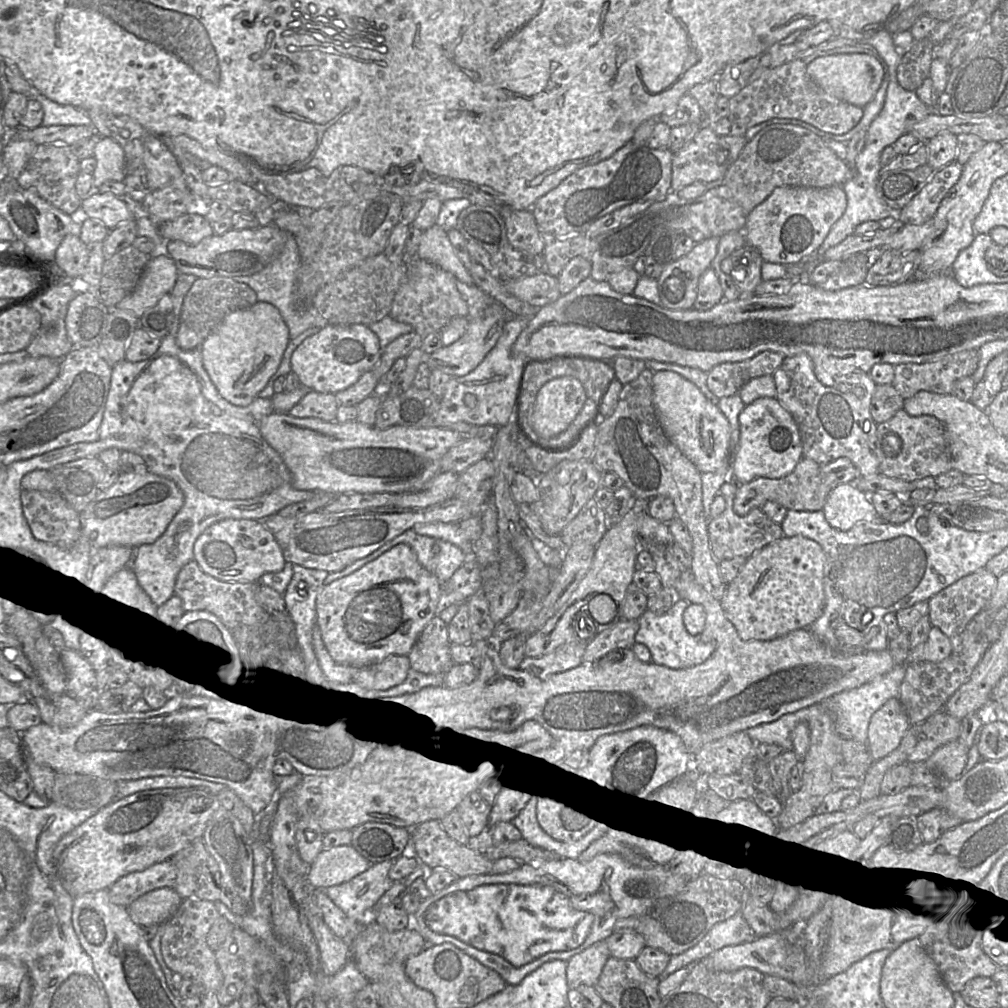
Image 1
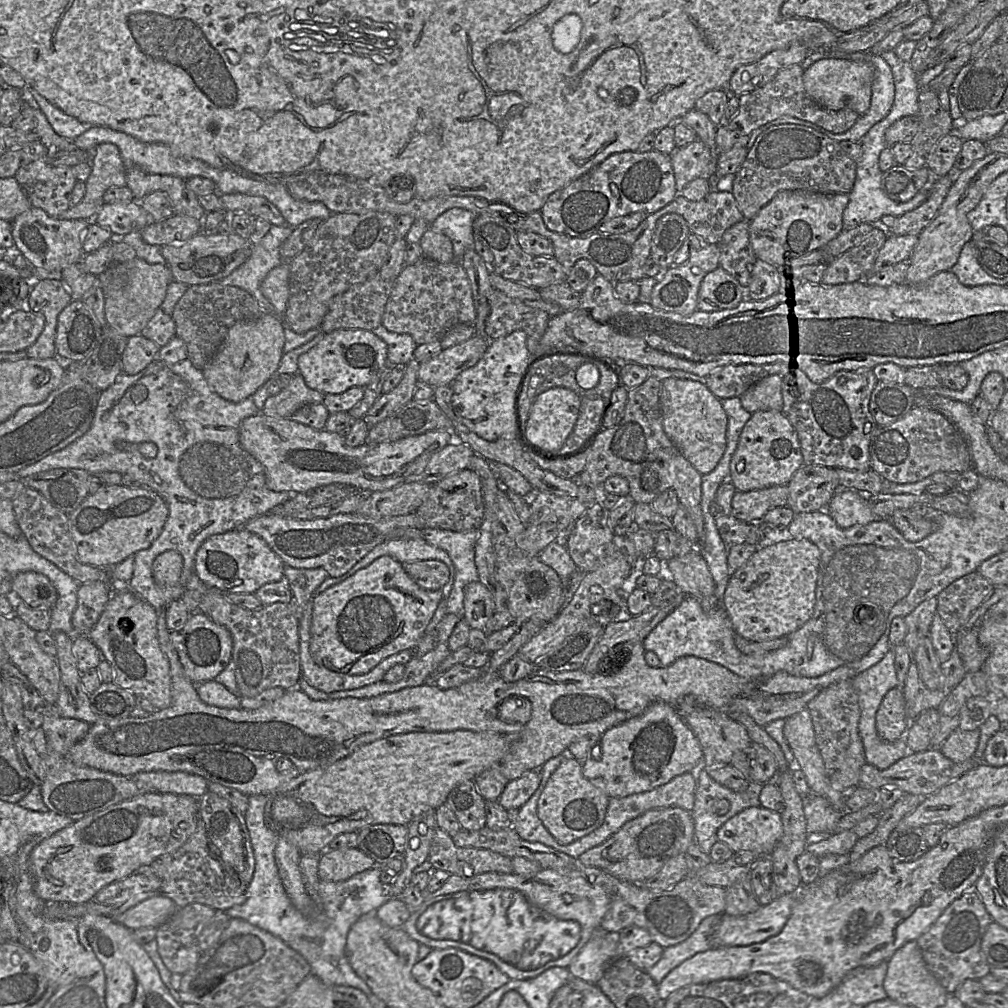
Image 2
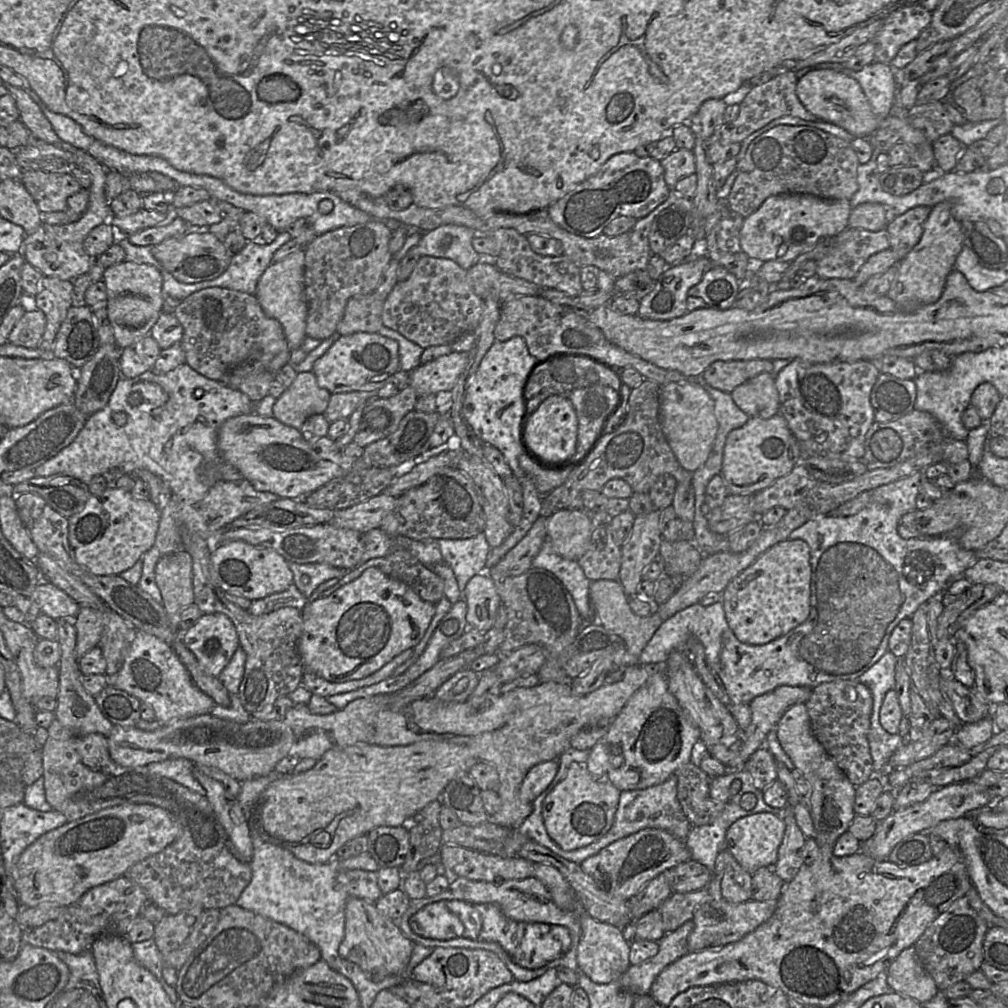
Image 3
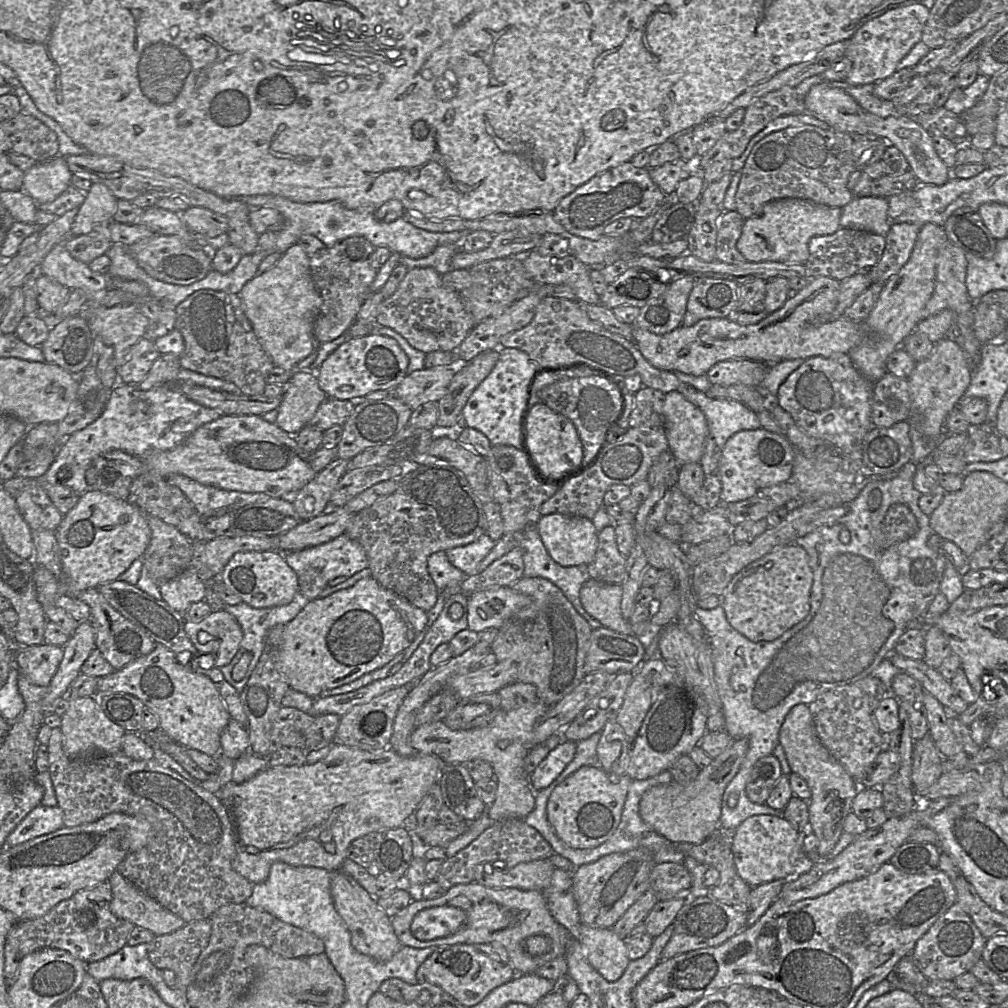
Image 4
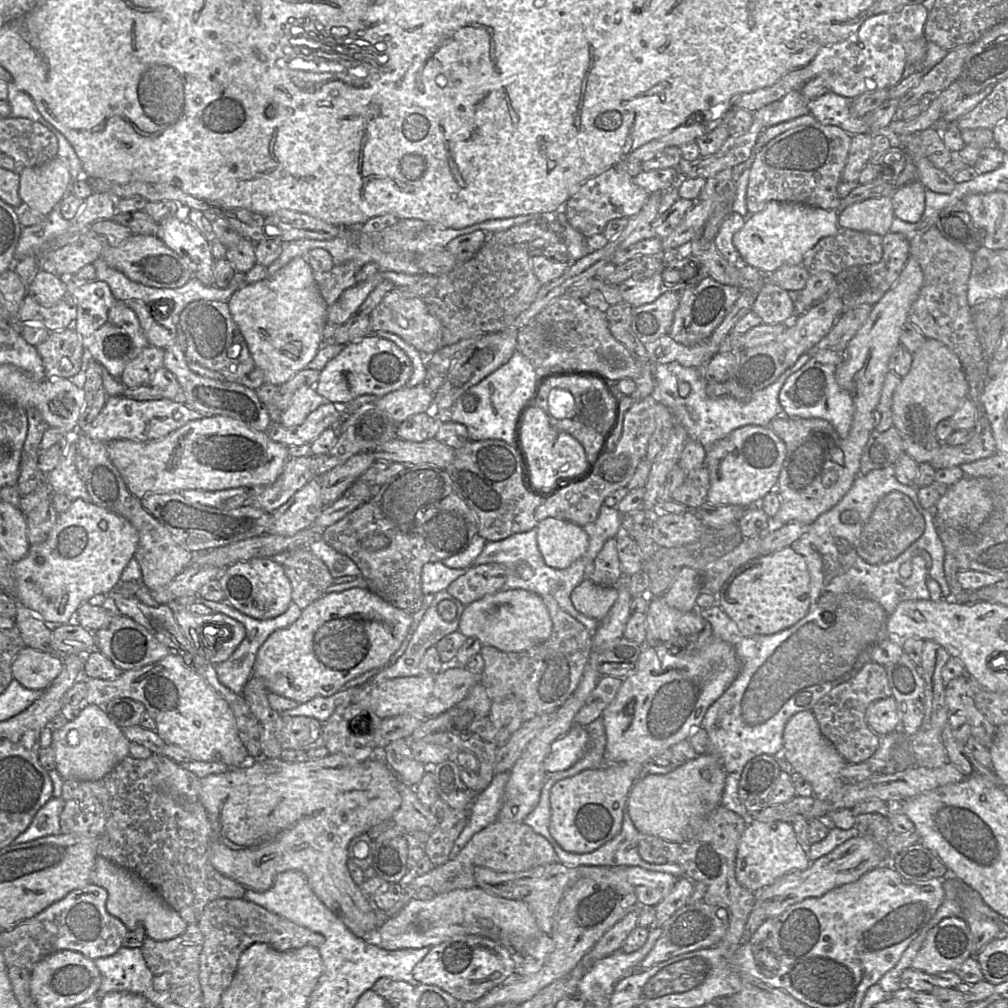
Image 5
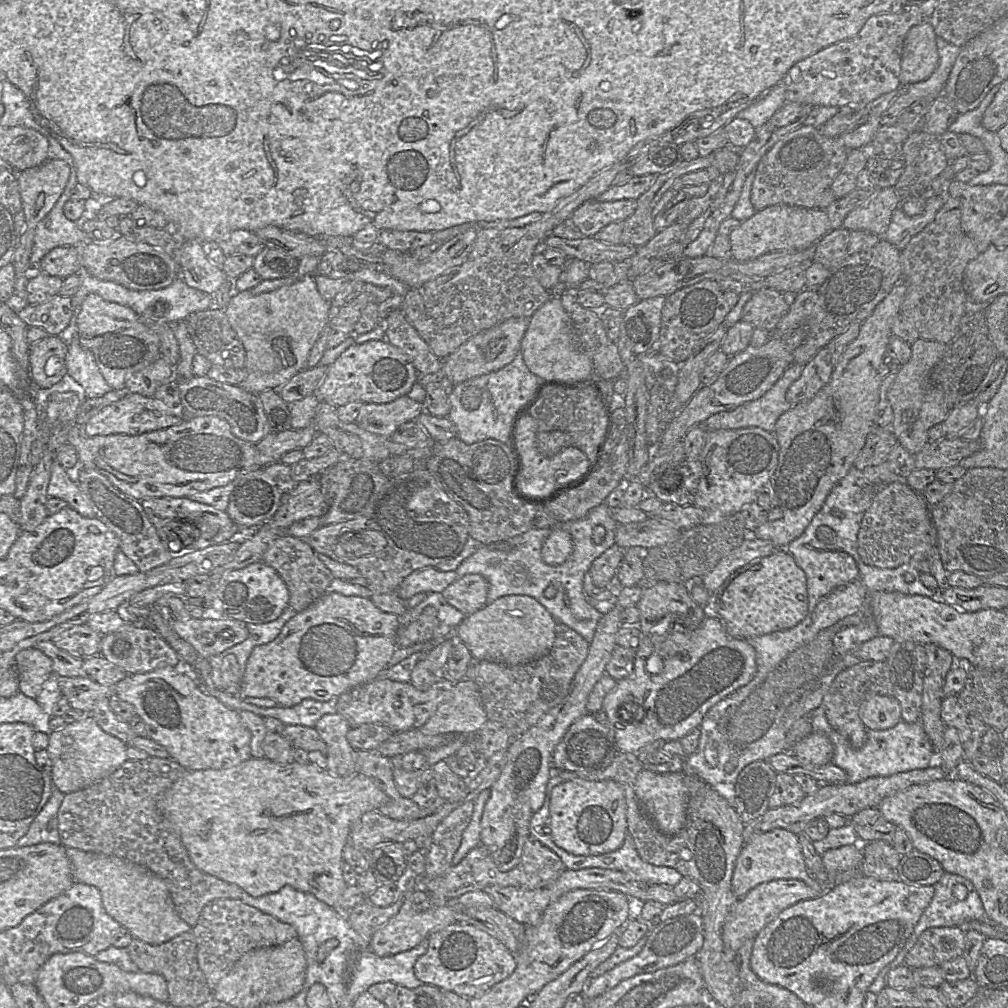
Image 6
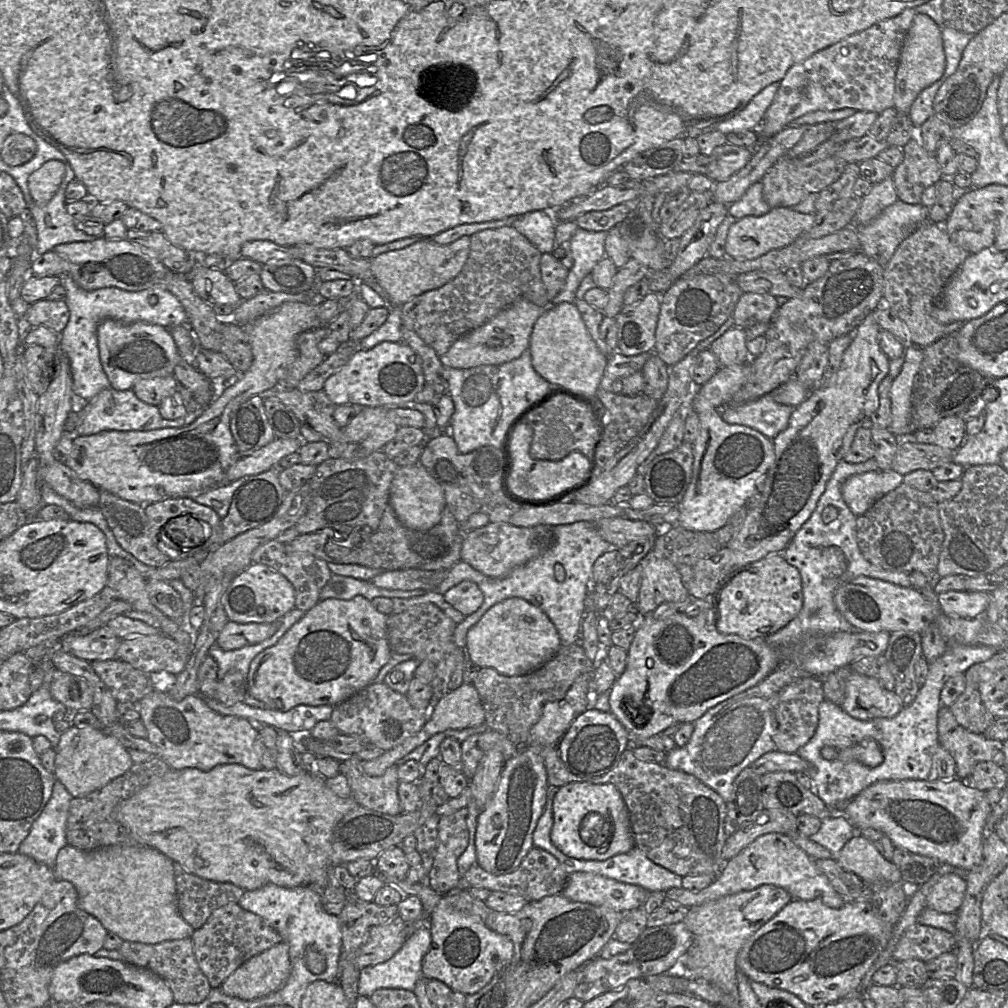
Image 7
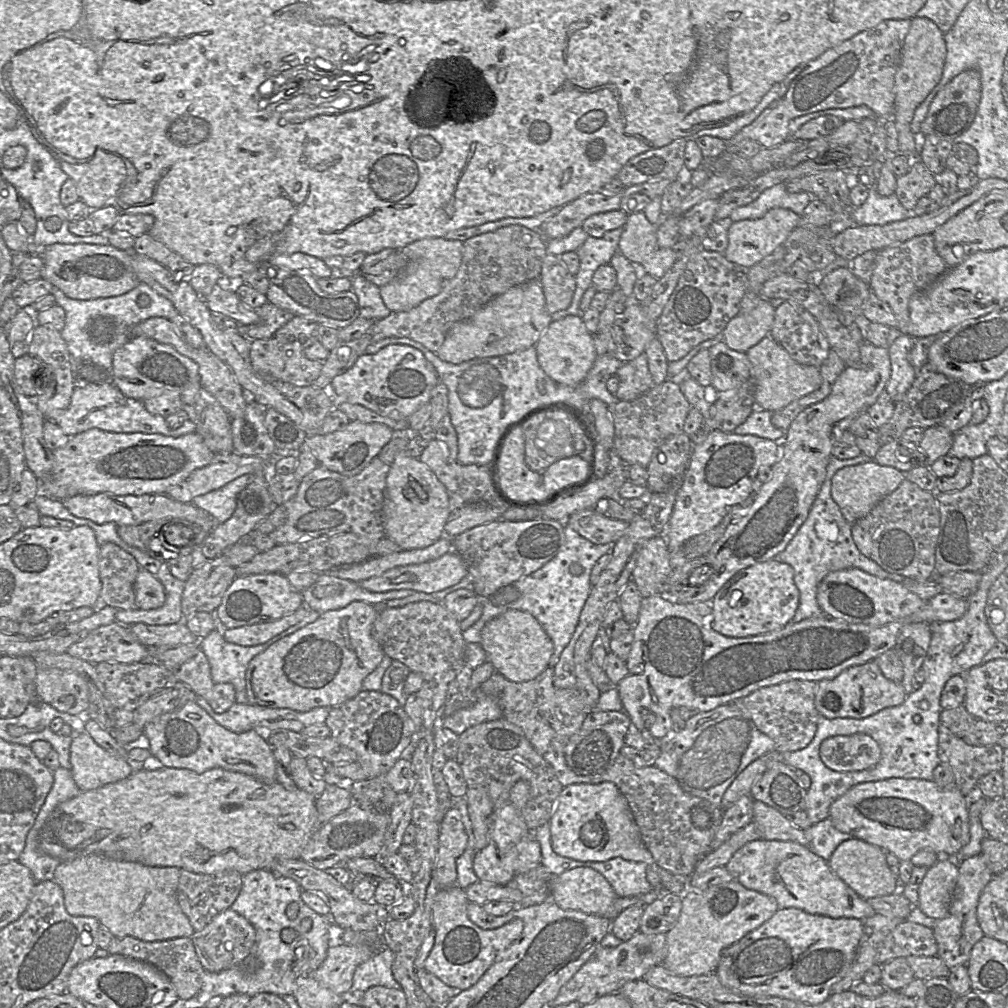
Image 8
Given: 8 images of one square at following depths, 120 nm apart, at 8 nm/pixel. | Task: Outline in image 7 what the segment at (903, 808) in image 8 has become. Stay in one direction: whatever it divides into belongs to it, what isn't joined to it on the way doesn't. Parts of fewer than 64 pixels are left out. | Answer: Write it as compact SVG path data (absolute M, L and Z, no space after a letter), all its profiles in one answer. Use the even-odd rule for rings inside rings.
M932 776L926 780L879 781L846 803L841 814L845 815L857 829L873 828L881 831L890 838L895 847L937 859L940 864L950 864L970 871L983 861L985 840L983 830L993 807L988 802L985 792L957 777L949 780Z

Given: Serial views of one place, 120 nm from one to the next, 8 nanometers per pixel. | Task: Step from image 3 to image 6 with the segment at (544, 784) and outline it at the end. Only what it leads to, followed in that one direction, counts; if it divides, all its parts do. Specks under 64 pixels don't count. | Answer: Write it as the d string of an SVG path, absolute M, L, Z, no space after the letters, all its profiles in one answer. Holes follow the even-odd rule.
M586 712L567 730L555 747L552 755L552 773L556 771L597 772L611 764L619 750L615 743L614 731L608 724L599 723L593 714Z

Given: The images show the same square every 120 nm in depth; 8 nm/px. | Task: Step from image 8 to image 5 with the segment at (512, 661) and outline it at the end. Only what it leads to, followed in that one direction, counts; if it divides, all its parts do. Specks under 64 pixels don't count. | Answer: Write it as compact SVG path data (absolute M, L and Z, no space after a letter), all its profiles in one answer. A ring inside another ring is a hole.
M514 589L488 595L464 608L459 632L466 638L477 638L483 646L492 646L503 652L522 652L546 641L552 632L552 620L543 599L534 592Z

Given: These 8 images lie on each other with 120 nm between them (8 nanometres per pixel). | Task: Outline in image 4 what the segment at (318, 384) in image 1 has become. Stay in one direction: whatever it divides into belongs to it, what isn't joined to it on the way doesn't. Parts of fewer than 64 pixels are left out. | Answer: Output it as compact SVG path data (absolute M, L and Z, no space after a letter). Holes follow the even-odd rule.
M371 333L361 337L351 337L341 344L323 361L319 370L315 372L315 377L327 396L340 400L352 400L355 404L356 400L353 398L365 397L376 390L396 388L407 375L408 364L408 356L394 338Z

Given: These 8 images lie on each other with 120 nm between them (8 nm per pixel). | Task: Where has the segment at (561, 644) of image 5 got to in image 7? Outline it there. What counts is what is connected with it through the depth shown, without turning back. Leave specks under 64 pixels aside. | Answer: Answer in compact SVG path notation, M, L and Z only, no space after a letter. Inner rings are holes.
M574 643L562 645L545 665L525 675L505 676L493 668L480 668L472 684L480 696L488 729L503 734L518 746L528 746L530 730L541 718L544 706L564 699L576 678L594 668L595 663L587 658L582 646Z

